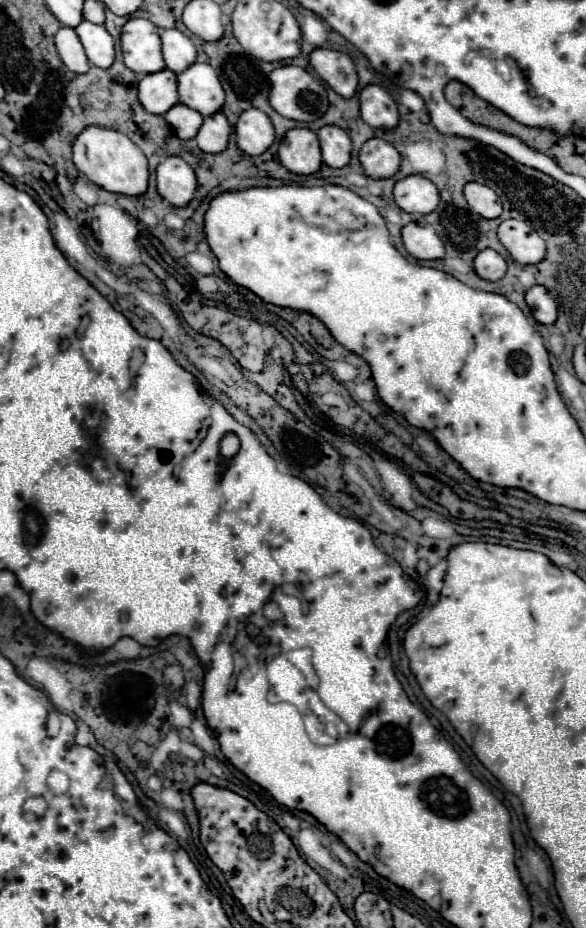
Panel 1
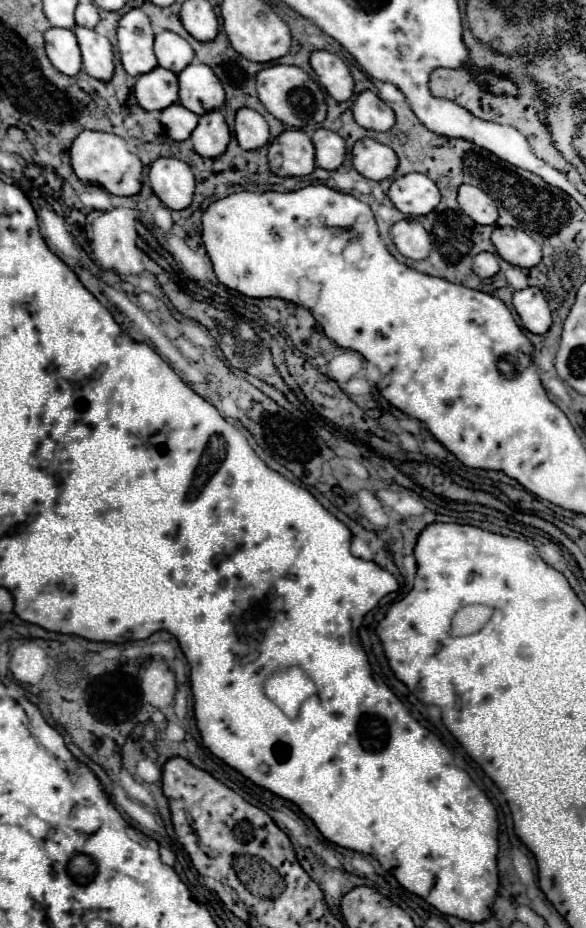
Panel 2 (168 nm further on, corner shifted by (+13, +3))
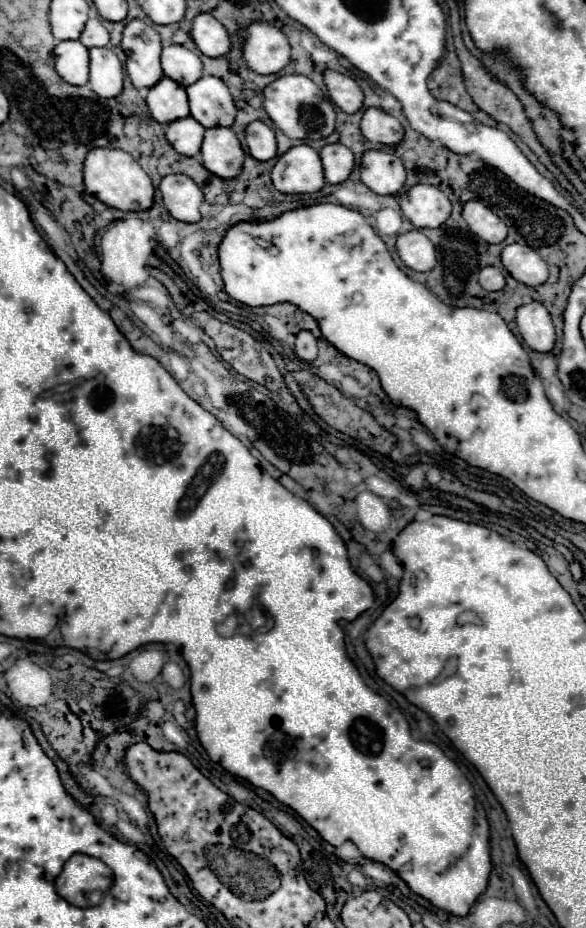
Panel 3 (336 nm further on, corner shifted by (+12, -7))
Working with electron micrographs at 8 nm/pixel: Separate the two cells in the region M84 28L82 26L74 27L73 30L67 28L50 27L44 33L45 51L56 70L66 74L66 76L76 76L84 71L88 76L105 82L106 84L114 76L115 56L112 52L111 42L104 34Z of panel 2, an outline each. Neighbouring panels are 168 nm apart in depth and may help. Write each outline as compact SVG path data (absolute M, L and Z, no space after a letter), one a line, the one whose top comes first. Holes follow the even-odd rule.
M77 25L73 29L81 50L81 71L107 84L113 78L115 70L112 45L104 34L90 29Z
M50 27L44 33L45 51L56 70L66 76L81 73L82 56L73 30Z

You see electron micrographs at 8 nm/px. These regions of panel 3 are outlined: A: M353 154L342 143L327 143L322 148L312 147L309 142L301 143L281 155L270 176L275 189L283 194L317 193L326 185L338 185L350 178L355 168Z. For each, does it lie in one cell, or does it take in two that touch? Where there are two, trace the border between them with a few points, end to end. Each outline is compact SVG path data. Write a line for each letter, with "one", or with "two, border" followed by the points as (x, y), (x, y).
A: two, border (319, 148), (317, 152), (326, 184)

